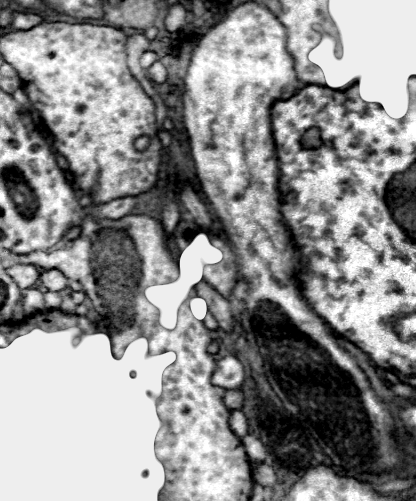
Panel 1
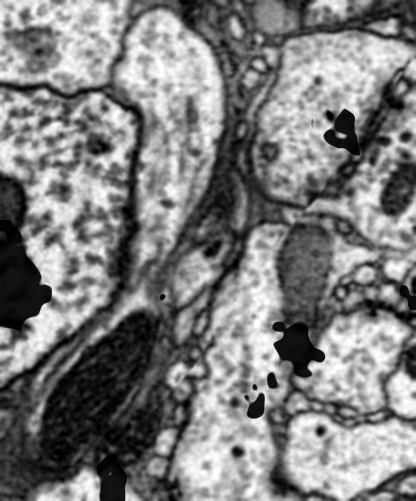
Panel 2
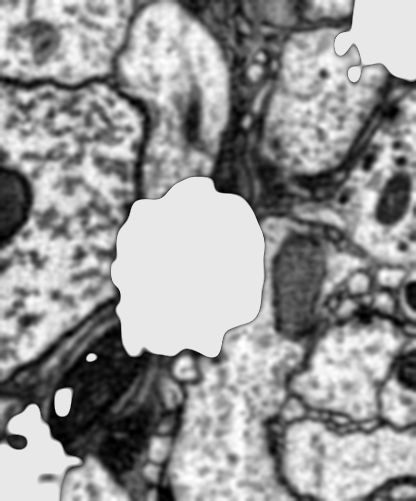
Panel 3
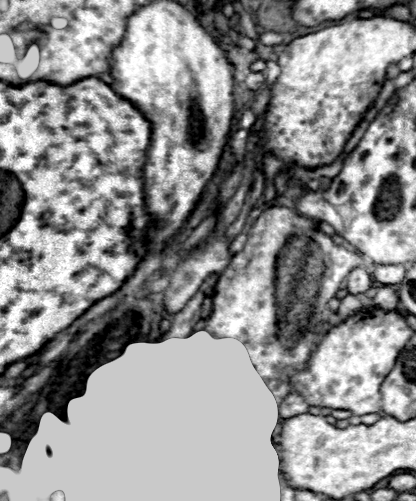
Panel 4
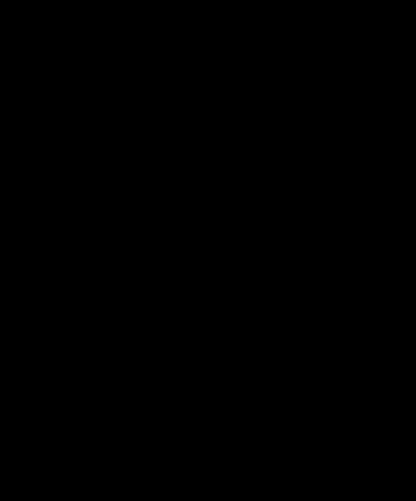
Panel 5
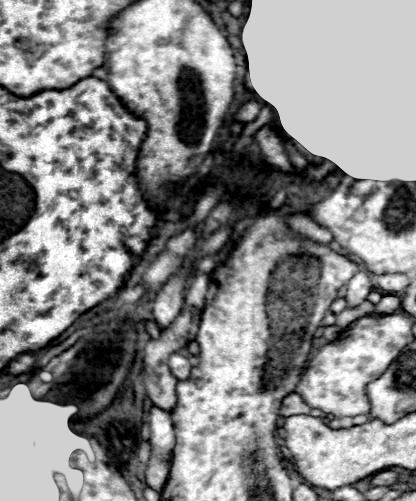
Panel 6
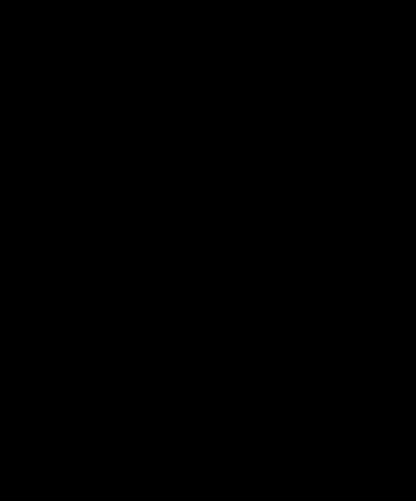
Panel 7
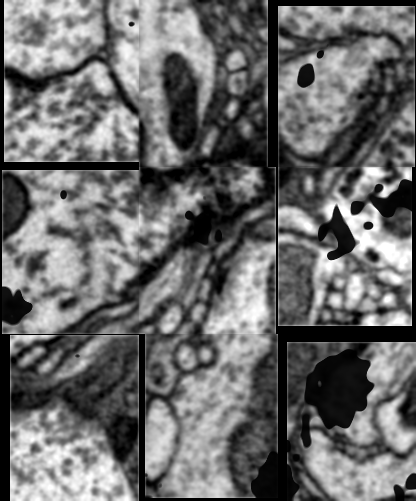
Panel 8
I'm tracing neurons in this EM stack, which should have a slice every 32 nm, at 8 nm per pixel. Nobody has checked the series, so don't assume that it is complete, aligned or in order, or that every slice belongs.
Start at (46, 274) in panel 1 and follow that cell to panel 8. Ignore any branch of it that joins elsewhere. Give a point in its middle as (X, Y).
(357, 282)

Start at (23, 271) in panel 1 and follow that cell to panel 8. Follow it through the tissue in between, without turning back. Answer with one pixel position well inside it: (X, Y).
(392, 278)

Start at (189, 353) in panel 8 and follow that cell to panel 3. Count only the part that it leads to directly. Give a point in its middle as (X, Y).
(184, 369)

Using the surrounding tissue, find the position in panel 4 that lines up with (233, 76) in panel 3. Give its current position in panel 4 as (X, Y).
(234, 83)

